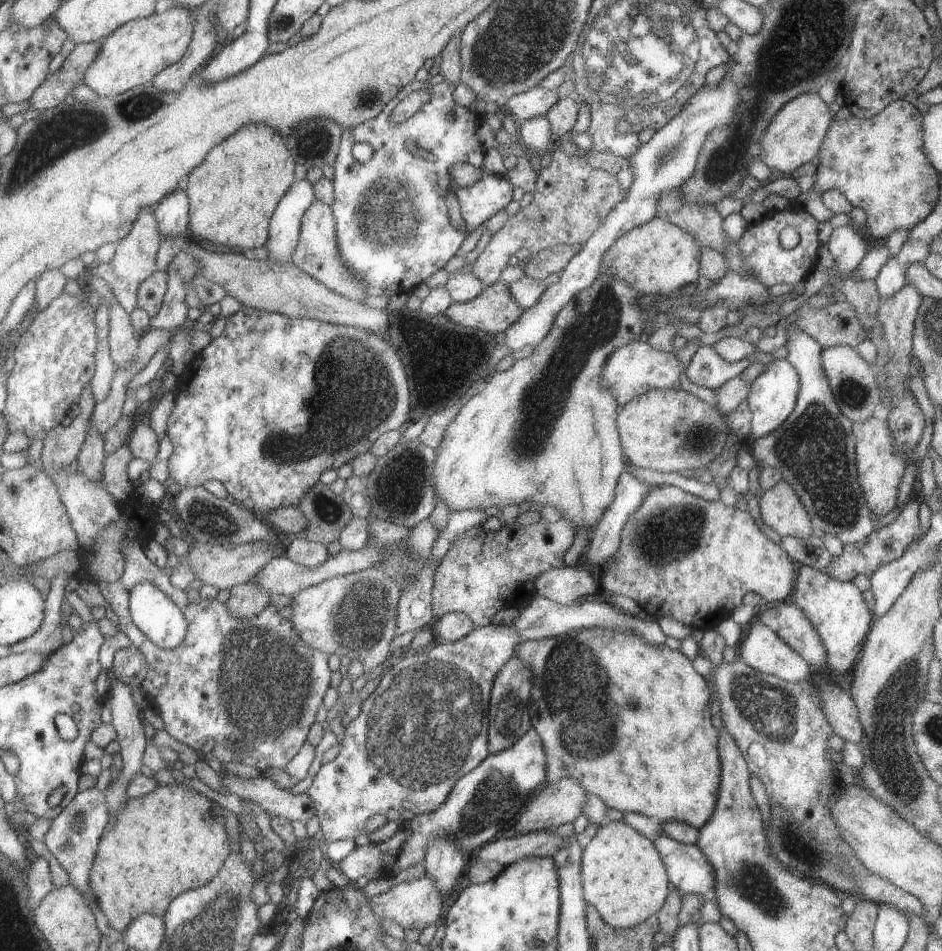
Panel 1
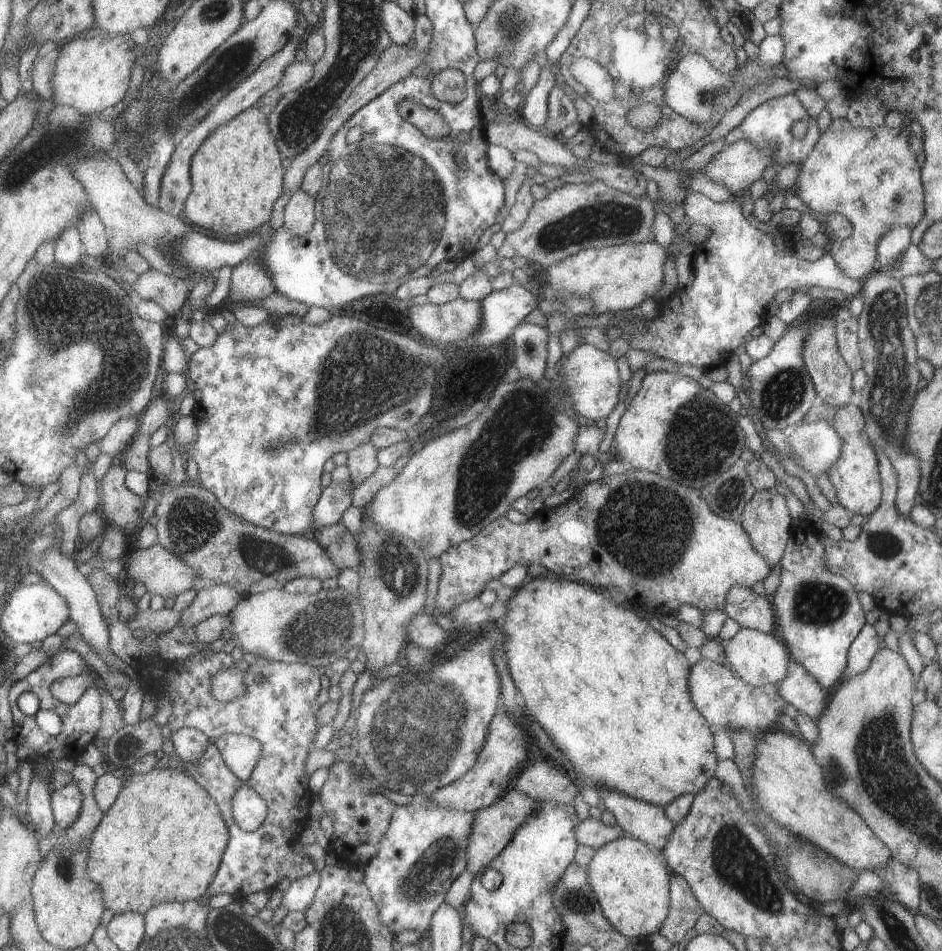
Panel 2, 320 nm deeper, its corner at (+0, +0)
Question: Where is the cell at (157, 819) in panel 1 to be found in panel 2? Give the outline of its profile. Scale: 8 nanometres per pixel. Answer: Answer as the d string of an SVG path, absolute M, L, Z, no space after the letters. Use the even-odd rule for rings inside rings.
M173 767L153 769L148 773L131 772L124 778L123 790L121 790L116 798L115 804L104 814L103 820L98 824L92 836L88 862L90 877L102 886L106 908L109 908L114 914L120 915L129 911L137 911L146 915L149 909L161 903L184 903L199 900L201 896L205 896L208 893L209 887L213 884L218 870L221 868L230 840L230 828L228 827L228 823L225 822L224 815L216 798L213 798L213 795L204 786L201 786L196 779L189 776L188 773Z

